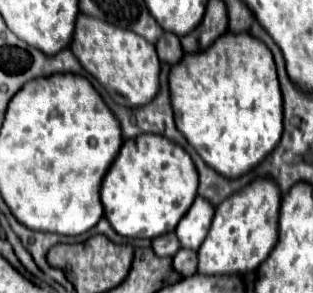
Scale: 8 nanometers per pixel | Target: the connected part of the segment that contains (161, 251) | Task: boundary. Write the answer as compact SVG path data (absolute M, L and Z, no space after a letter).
M166 233L164 237L152 239L152 249L158 257L174 257L180 249L180 243L178 243L174 233Z

